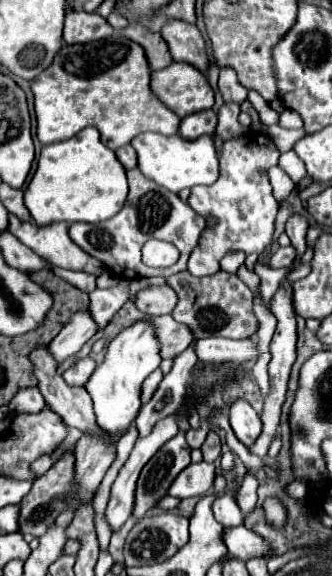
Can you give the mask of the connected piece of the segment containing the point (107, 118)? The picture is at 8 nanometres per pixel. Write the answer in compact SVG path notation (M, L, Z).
M119 33L83 45L65 43L51 67L31 81L31 91L37 115L37 139L41 145L71 139L91 125L101 133L101 141L115 151L131 143L139 133L155 131L175 135L179 127L179 117L149 89L149 65L143 49Z

